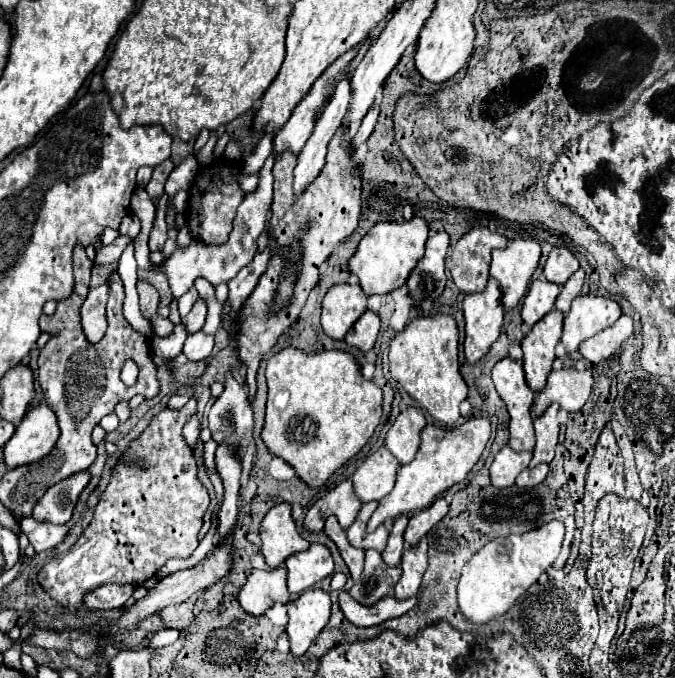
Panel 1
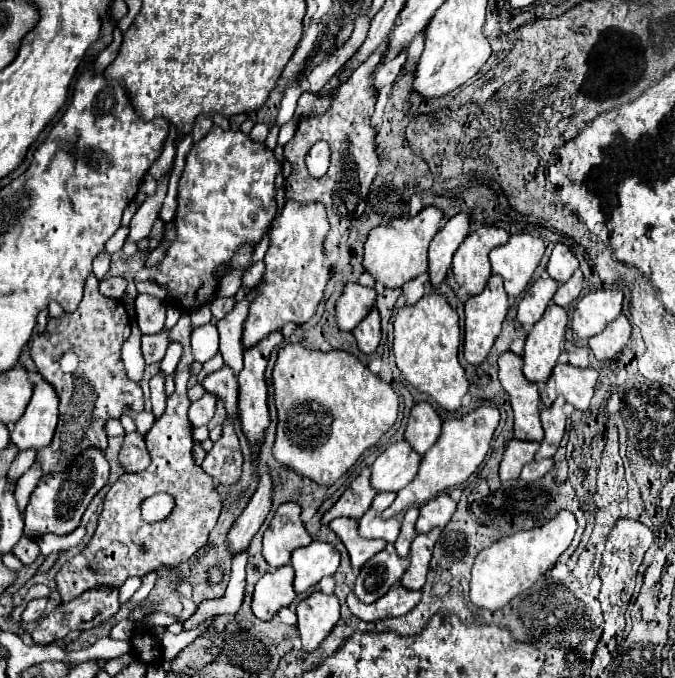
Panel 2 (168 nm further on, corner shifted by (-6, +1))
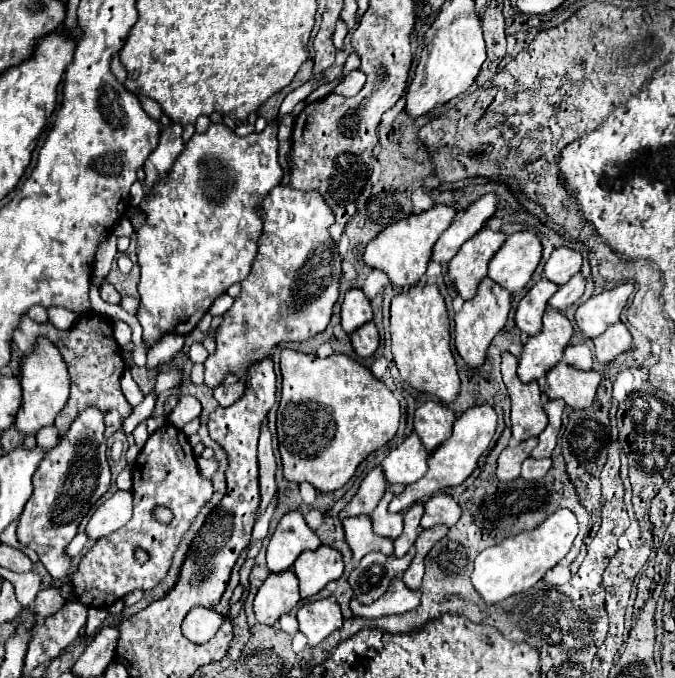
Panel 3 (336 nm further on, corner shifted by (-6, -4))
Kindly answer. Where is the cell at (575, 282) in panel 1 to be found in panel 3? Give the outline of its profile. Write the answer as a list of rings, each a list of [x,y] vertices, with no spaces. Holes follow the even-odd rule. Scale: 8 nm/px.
[[[576,274],[570,282],[566,282],[564,286],[558,288],[558,292],[550,298],[548,304],[556,310],[566,310],[576,300],[580,300],[580,296],[584,294],[584,288],[586,288],[586,278],[582,274]]]

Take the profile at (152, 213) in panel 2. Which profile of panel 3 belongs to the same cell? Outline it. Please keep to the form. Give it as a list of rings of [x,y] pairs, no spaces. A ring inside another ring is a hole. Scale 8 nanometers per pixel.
[[[172,124],[172,126],[164,128],[162,134],[160,134],[160,140],[158,140],[156,150],[144,162],[144,172],[146,172],[144,188],[146,190],[150,190],[160,178],[166,176],[166,172],[170,170],[174,158],[178,158],[178,154],[182,150],[184,150],[182,126],[180,124]]]

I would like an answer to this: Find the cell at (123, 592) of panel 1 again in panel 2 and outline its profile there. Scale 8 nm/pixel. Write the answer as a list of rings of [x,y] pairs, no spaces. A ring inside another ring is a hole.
[[[98,585],[98,589],[88,589],[84,591],[80,597],[76,597],[70,603],[62,603],[58,605],[52,613],[48,613],[38,627],[32,631],[32,637],[36,643],[44,645],[50,641],[58,641],[64,639],[70,631],[84,631],[84,629],[92,629],[96,625],[100,625],[102,621],[110,619],[118,609],[120,609],[120,597],[118,597],[118,589],[116,587],[108,587],[108,585]]]

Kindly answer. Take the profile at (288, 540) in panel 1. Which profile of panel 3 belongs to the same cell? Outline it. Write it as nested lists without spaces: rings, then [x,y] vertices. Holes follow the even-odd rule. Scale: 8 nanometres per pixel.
[[[288,512],[274,530],[274,536],[266,548],[266,562],[270,572],[284,572],[292,568],[294,560],[304,550],[318,548],[318,536],[304,522],[302,512]]]

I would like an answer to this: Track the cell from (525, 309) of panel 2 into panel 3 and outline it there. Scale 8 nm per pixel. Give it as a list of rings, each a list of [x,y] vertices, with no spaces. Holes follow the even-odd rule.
[[[546,278],[536,282],[528,294],[520,300],[516,310],[516,326],[526,332],[528,336],[534,336],[542,330],[542,314],[546,310],[548,300],[556,294],[558,286]]]

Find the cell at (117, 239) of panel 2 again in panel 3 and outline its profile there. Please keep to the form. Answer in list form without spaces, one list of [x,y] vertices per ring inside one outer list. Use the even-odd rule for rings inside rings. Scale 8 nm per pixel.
[[[123,217],[114,225],[112,232],[117,238],[130,237],[134,233],[134,228],[128,219]]]

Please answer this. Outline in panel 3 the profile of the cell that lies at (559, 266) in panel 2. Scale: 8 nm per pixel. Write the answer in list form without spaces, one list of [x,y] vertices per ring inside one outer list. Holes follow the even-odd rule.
[[[560,246],[548,258],[548,262],[544,266],[544,276],[548,280],[552,280],[554,284],[562,286],[574,274],[578,274],[580,268],[582,268],[582,254],[572,250],[572,248],[568,248],[568,246]]]

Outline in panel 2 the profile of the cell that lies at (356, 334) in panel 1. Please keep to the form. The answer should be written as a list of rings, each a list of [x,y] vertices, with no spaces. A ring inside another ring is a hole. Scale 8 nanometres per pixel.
[[[374,307],[372,313],[352,333],[358,341],[360,351],[374,353],[378,343],[380,343],[380,313],[378,313],[378,309]]]

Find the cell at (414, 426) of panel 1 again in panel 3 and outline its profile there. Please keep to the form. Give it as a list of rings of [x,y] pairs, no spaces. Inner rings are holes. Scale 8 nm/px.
[[[430,400],[420,408],[416,408],[414,430],[422,438],[422,444],[432,452],[450,438],[454,420],[456,420],[456,414],[450,408]]]

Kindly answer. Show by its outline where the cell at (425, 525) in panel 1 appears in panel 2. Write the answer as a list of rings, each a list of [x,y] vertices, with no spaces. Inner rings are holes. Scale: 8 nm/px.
[[[440,493],[434,501],[420,507],[420,517],[416,521],[416,533],[428,533],[434,527],[444,527],[456,511],[456,501],[448,493]]]

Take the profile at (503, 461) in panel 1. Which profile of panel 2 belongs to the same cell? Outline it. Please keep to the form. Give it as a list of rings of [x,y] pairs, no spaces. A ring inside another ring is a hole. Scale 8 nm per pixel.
[[[512,439],[506,447],[502,463],[500,463],[500,479],[502,481],[518,479],[522,467],[534,459],[538,447],[540,447],[540,443],[536,443],[536,441]]]

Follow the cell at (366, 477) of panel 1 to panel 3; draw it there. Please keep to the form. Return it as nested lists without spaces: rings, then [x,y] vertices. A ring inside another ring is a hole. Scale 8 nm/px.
[[[412,432],[396,450],[392,450],[384,462],[384,474],[390,484],[412,484],[426,474],[428,450],[422,446],[416,432]]]

